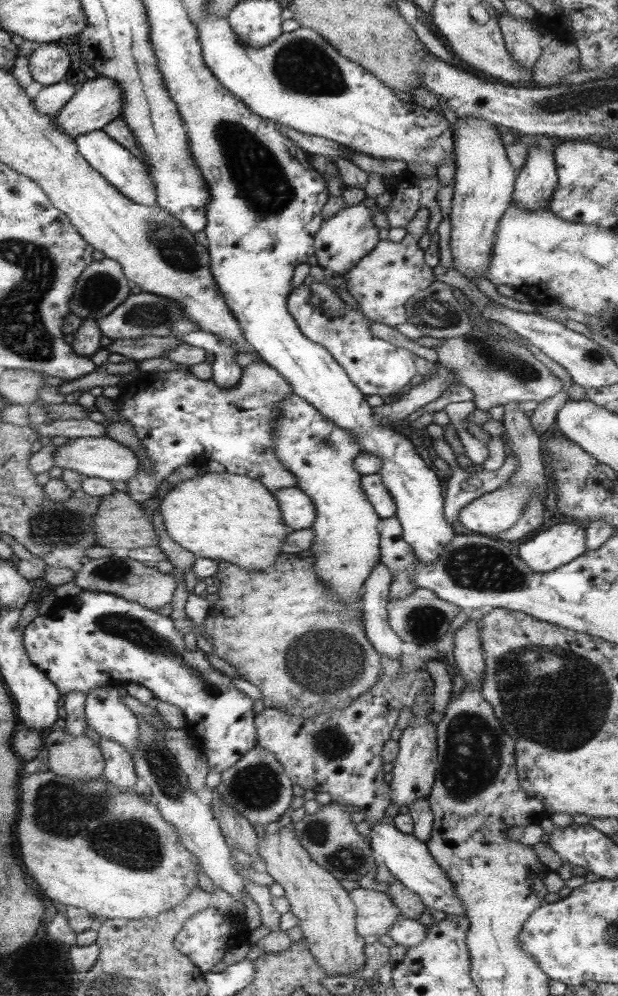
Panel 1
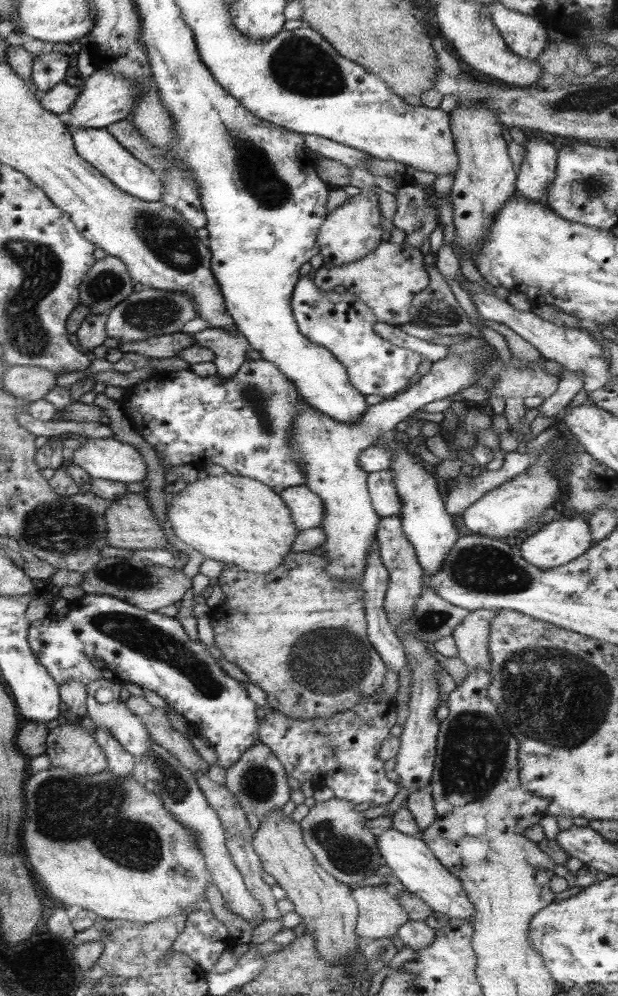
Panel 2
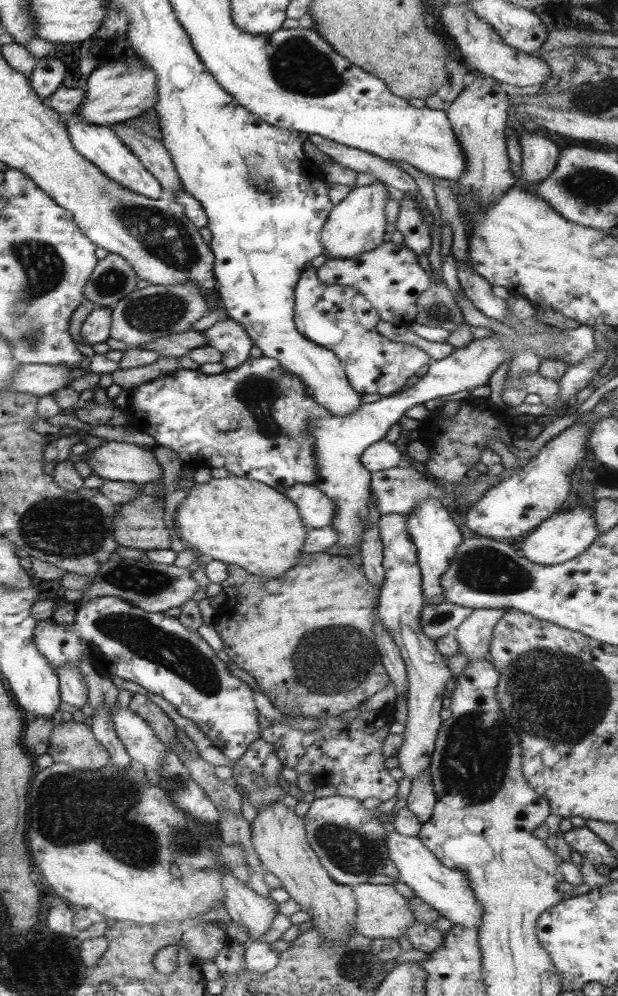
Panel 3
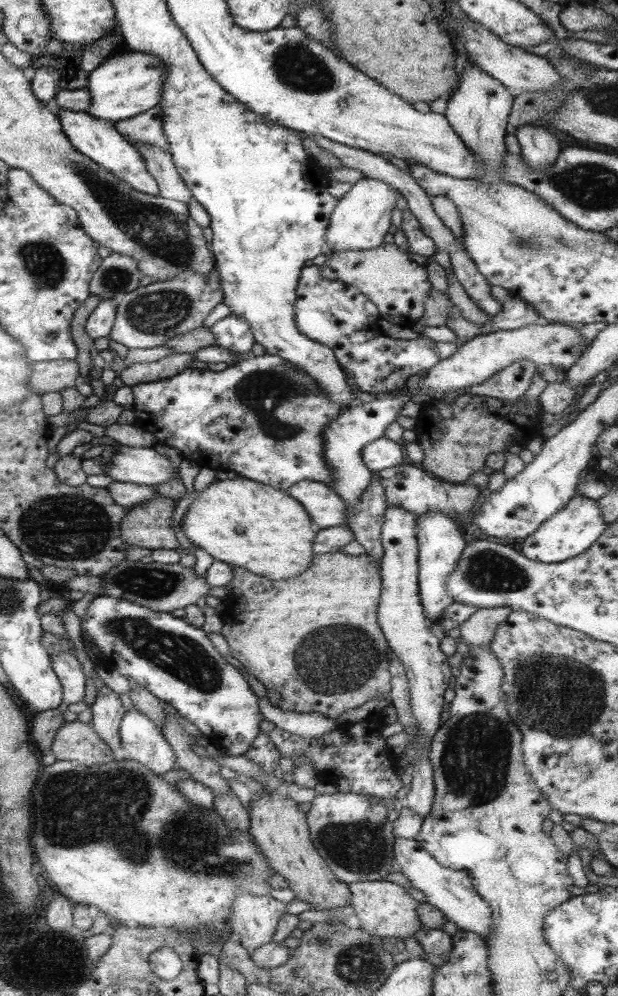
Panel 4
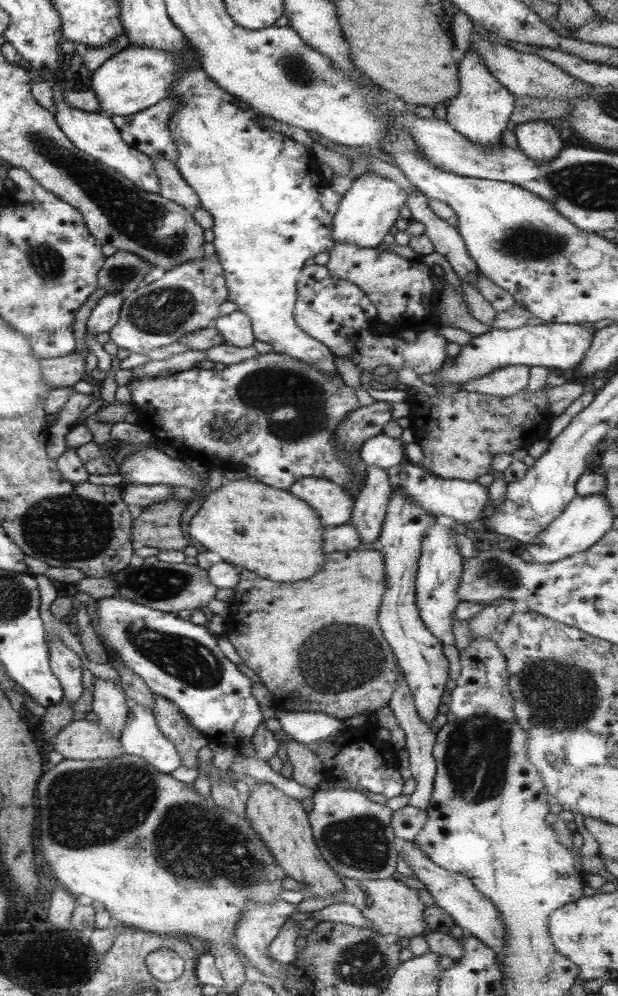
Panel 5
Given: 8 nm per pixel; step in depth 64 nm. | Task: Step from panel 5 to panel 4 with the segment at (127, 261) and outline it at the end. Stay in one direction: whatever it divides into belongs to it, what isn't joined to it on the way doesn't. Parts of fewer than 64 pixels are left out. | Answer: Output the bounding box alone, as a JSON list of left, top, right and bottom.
[89,252,144,301]

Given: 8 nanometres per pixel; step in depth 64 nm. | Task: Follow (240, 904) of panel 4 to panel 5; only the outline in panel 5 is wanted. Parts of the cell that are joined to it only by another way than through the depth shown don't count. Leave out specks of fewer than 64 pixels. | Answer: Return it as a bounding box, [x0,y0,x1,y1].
[236,899,298,980]

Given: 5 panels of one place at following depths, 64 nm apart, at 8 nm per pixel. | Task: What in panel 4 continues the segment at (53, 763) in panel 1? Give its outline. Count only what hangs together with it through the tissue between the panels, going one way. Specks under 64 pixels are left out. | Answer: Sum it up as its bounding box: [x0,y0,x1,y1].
[51,721,115,766]

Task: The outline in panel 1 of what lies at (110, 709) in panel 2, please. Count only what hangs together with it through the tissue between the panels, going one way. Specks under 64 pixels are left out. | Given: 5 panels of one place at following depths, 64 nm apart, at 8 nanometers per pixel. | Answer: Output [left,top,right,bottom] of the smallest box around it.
[85,684,141,752]

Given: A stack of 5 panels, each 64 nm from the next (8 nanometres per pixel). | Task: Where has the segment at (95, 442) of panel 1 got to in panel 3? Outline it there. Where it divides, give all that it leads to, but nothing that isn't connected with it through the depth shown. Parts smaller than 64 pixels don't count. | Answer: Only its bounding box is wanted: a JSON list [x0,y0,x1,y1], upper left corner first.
[78,441,164,484]

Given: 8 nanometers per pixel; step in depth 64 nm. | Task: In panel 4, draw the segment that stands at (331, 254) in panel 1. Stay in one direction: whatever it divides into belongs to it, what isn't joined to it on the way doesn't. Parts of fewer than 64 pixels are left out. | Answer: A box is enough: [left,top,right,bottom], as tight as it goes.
[326,178,400,251]

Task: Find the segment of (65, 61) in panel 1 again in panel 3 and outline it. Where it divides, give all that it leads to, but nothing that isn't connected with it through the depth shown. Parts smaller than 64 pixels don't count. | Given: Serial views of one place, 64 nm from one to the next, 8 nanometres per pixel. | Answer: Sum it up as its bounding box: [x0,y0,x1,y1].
[29,58,66,97]

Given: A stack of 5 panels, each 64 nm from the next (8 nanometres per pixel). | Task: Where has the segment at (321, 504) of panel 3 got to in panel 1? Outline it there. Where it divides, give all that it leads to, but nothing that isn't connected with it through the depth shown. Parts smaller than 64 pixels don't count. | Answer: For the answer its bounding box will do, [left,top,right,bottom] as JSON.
[273,487,316,531]

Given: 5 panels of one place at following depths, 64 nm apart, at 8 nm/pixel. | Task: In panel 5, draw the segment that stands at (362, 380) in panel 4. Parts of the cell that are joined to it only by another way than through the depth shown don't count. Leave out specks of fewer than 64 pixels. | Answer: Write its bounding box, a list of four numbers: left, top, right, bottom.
[294,264,449,388]

